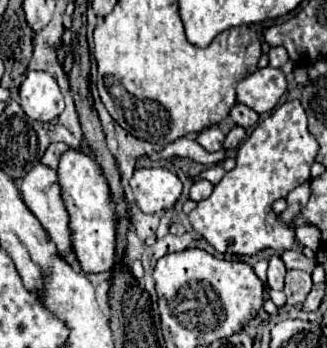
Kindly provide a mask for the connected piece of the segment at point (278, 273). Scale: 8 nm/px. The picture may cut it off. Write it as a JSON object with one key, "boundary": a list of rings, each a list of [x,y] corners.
{"boundary":[[[272,256],[268,262],[268,286],[272,290],[284,290],[284,276],[286,276],[286,268],[282,264],[282,258]]]}

